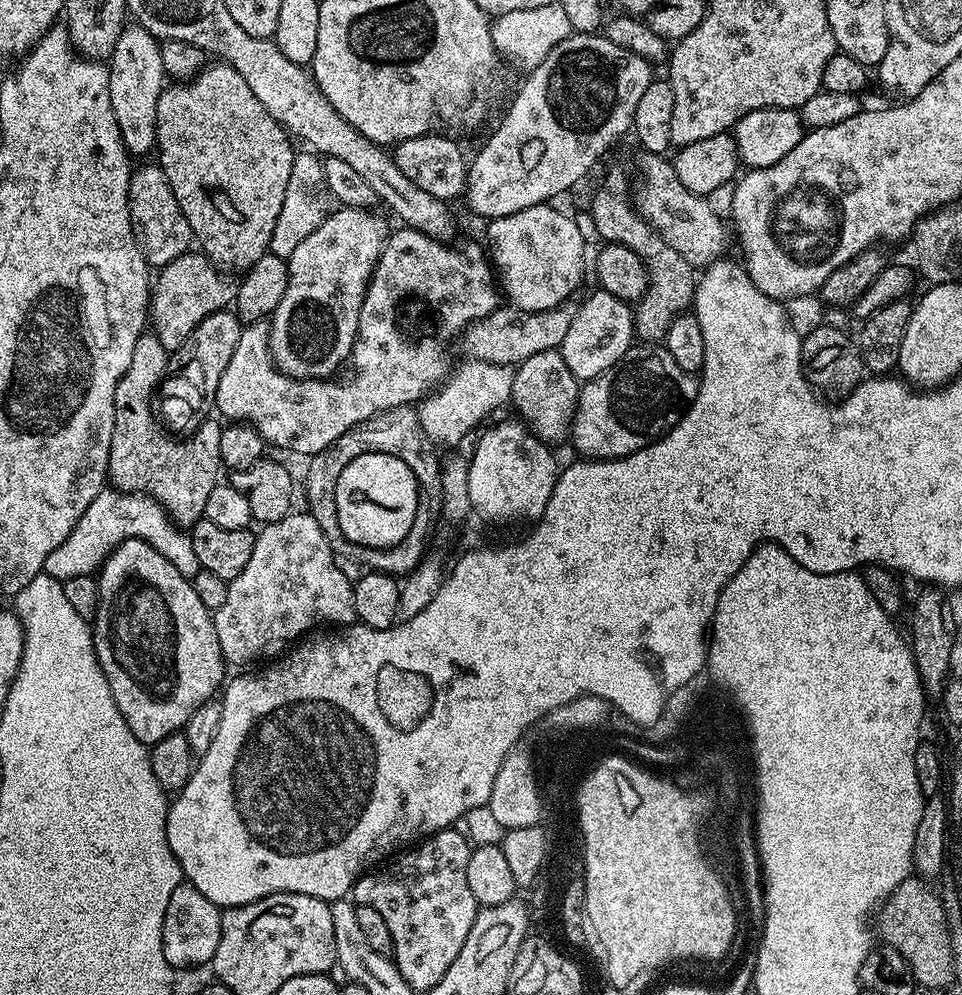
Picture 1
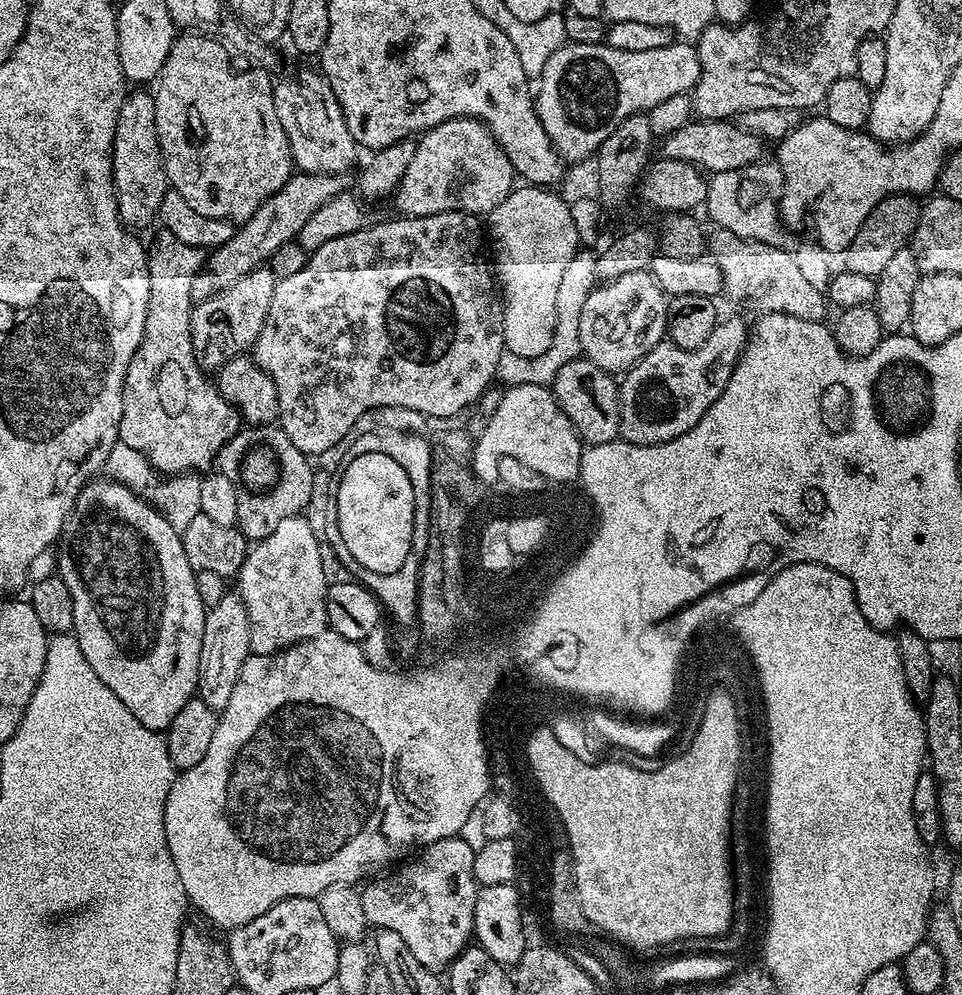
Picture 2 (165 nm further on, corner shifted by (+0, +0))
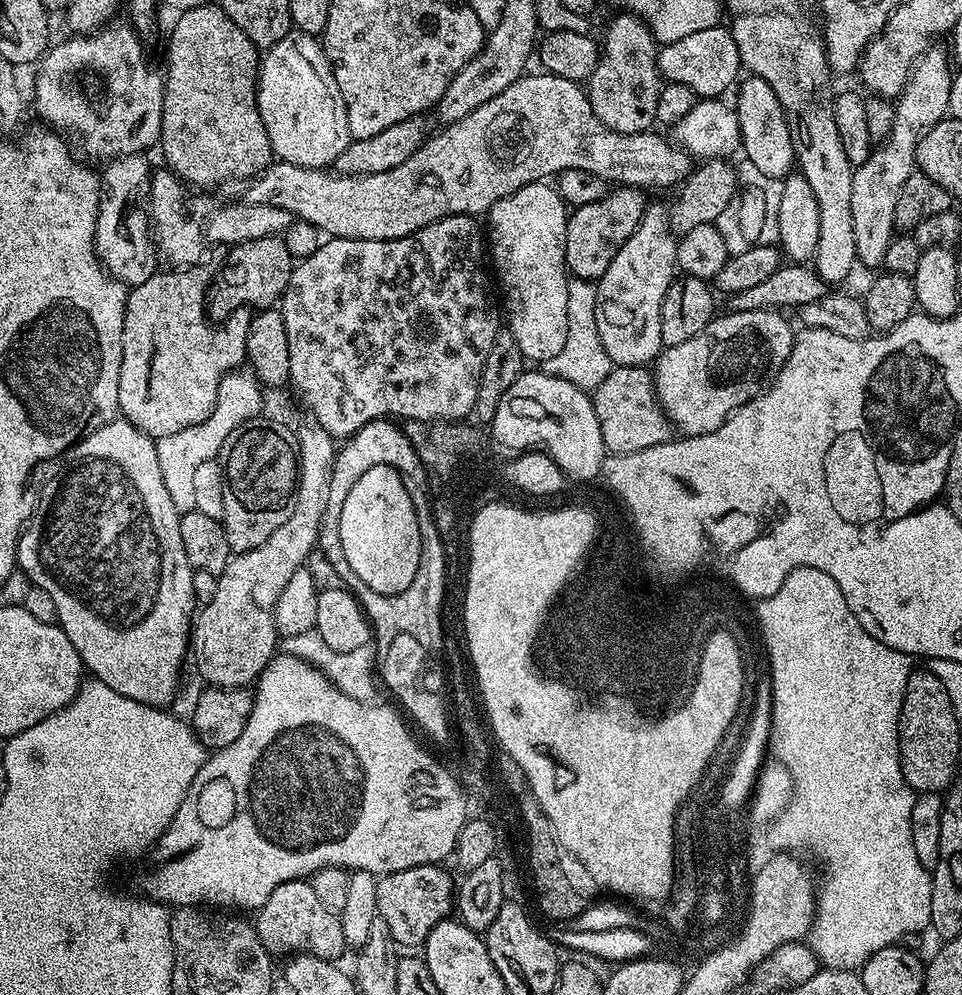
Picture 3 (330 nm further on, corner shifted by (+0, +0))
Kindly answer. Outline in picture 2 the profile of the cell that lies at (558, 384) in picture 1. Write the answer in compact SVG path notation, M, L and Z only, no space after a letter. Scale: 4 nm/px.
M577 358L566 362L553 378L552 397L572 423L585 445L601 444L617 439L620 434L620 390L613 373L594 366L594 362Z

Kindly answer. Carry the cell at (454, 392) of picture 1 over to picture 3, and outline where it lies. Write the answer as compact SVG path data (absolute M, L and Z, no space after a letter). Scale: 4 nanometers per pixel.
M576 277L569 279L567 286L567 330L566 343L561 353L548 360L541 361L540 370L552 377L573 382L580 389L592 392L612 371L612 359L603 349L602 340L598 335L597 318L597 288L593 281Z

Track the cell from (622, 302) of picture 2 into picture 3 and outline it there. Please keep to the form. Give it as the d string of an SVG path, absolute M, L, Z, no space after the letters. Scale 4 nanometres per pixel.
M649 203L644 210L644 217L638 226L638 230L634 230L634 234L630 234L630 238L626 238L626 242L621 244L618 254L614 254L614 262L610 262L610 266L606 266L606 274L602 274L599 280L595 281L597 288L597 310L595 315L597 318L598 335L602 340L603 349L612 359L613 365L616 366L638 366L639 364L648 366L655 361L656 357L662 351L662 326L660 325L660 315L662 314L662 302L666 298L666 290L672 284L674 277L677 275L676 266L676 245L678 236L671 230L671 222L669 220L669 209L660 204Z

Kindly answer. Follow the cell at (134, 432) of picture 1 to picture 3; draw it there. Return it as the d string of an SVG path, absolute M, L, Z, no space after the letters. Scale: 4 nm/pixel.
M189 266L179 270L158 270L146 282L135 285L124 304L122 366L118 374L119 415L150 437L178 434L186 426L206 422L216 405L218 386L225 374L239 369L249 355L248 337L253 331L253 309L239 308L219 326L208 319L206 297L213 269Z

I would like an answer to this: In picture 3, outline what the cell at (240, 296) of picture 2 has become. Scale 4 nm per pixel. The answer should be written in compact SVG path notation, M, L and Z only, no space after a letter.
M283 235L254 238L254 242L242 242L229 252L232 253L228 256L228 265L215 273L206 297L206 311L212 322L227 320L229 314L239 308L259 310L267 304L275 305L284 295L294 267Z

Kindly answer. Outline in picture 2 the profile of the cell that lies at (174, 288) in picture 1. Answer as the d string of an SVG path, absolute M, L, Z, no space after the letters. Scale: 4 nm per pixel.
M313 172L294 174L284 183L282 190L270 194L270 198L266 198L266 202L262 202L262 206L258 206L258 210L254 210L251 218L243 221L233 231L229 240L211 249L210 255L206 260L206 272L209 272L217 280L217 285L227 286L238 282L238 278L250 274L254 269L267 265L268 259L272 257L274 250L278 250L278 246L286 246L297 239L300 229L316 210L326 205L326 202L330 202L335 196L347 193L353 187L353 184L353 177L348 174L343 176L327 176L326 174L315 176Z

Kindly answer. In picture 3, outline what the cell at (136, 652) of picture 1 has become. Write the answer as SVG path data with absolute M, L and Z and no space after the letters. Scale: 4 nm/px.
M117 418L91 429L84 439L63 453L59 464L60 469L45 482L44 489L38 492L38 503L23 532L20 533L20 541L16 547L19 571L26 573L35 587L50 594L50 599L54 601L58 610L60 629L66 634L66 638L70 638L70 642L74 642L74 650L78 650L85 669L95 679L106 682L110 690L118 690L118 694L126 698L134 698L134 702L167 709L168 703L176 696L176 687L180 684L180 667L184 664L184 655L187 657L190 652L190 613L197 604L196 592L192 589L194 570L186 558L186 550L182 550L182 534L178 534L181 513L176 511L174 502L170 502L166 482L162 482L162 470L158 470L156 440L138 430L128 420Z

